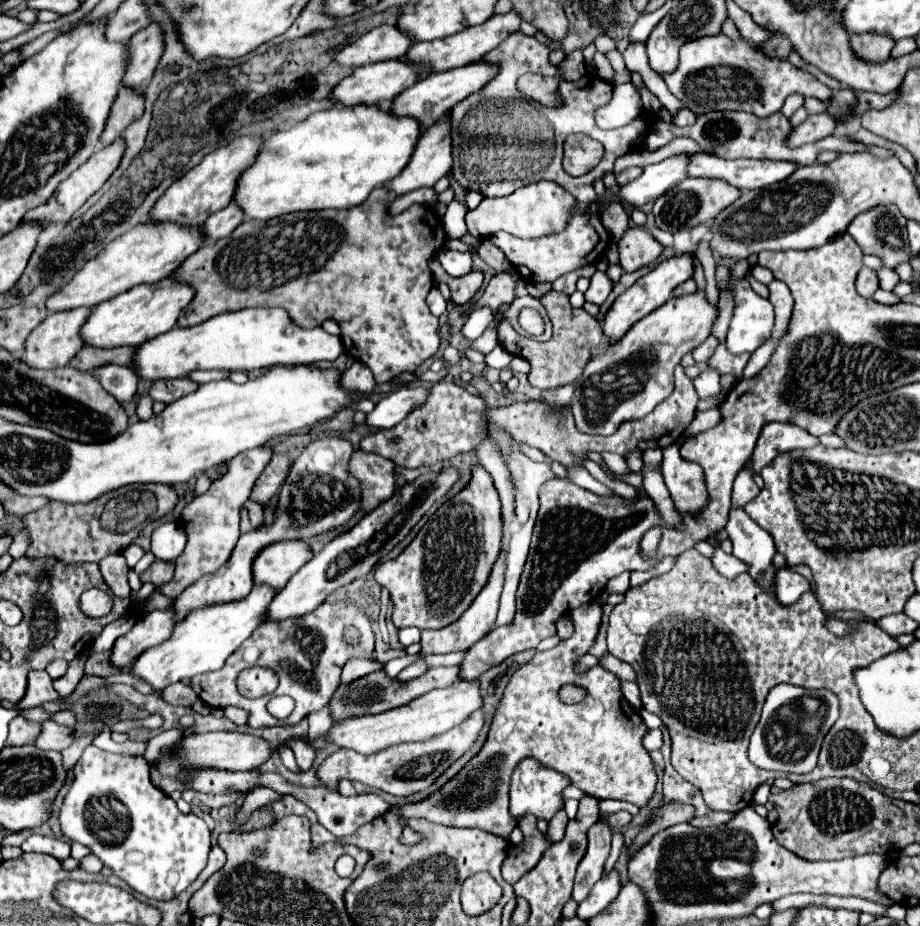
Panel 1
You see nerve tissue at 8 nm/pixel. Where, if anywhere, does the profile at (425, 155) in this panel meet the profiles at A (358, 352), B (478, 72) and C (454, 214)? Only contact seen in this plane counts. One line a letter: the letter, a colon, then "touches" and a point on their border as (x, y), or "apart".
A: touches (388, 190)
B: touches (439, 119)
C: apart

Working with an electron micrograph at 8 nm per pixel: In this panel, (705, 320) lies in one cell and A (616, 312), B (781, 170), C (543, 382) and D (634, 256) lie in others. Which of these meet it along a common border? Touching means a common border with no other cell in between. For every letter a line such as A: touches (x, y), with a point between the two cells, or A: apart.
A: touches (640, 319)
B: apart
C: touches (582, 371)
D: apart

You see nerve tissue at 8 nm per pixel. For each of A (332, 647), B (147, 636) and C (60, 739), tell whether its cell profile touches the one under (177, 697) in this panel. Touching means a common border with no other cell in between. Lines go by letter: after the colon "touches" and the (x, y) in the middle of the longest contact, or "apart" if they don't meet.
A: touches (193, 690)
B: apart
C: apart

